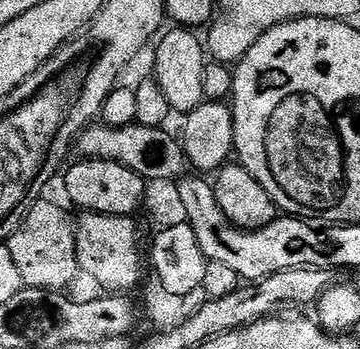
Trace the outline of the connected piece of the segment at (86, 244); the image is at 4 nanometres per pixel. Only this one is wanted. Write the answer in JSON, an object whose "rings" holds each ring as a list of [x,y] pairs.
{"rings":[[[83,212],[76,221],[78,230],[78,264],[83,274],[87,273],[96,284],[99,290],[105,291],[110,295],[122,295],[126,289],[134,289],[138,285],[138,280],[142,277],[142,261],[144,265],[144,247],[138,242],[138,229],[134,226],[135,218],[113,217],[112,215],[104,215],[103,213],[87,213]]]}

